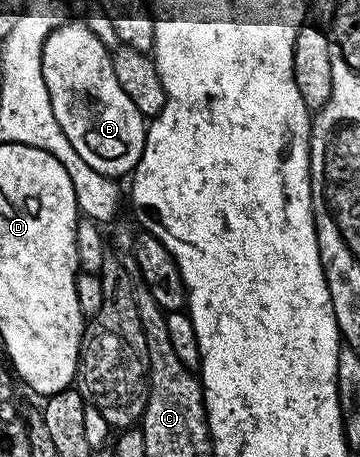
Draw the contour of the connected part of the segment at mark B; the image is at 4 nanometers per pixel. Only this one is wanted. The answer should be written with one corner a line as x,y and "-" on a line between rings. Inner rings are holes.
88,23
68,24
58,25
44,44
44,78
50,103
54,107
54,119
58,119
58,127
62,127
74,151
78,151
78,155
82,155
82,159
86,159
94,171
107,177
123,178
123,173
124,176
131,174
136,168
144,150
146,118
140,114
138,107
134,107
134,103
130,103
130,95
126,95
118,84
118,75
114,75
112,62
113,50
103,45

